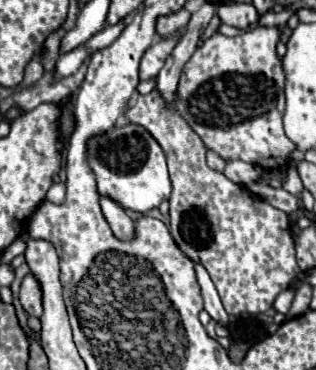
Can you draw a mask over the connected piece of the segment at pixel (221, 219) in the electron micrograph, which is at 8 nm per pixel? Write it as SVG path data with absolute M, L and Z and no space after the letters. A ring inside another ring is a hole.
M152 90L146 96L138 96L136 104L128 110L128 120L146 128L162 146L168 160L168 172L172 180L172 196L170 196L170 232L178 248L192 262L200 262L206 266L220 298L228 314L260 314L274 306L276 296L286 290L292 278L300 272L294 256L294 236L290 230L290 218L266 204L264 200L250 196L248 190L240 184L234 184L224 174L212 170L206 164L206 146L200 136L188 126L188 122L176 112L164 106L162 96Z

